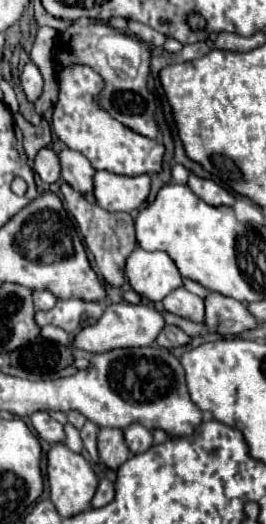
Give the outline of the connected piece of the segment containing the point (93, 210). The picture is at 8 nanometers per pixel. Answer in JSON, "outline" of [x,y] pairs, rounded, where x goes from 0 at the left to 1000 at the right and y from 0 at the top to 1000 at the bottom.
{"outline":[[[237,353],[229,365],[237,365],[244,387],[252,387],[267,410],[297,426],[297,437],[305,437],[305,445],[320,452],[320,464],[327,464],[335,479],[357,487],[357,498],[365,498],[365,510],[372,510],[380,525],[395,529],[402,540],[417,540],[432,548],[455,548],[455,540],[470,532],[470,494],[515,471],[500,414],[485,406],[395,403],[372,391],[342,387],[327,376],[312,376],[312,368],[282,365],[259,353]]]}

